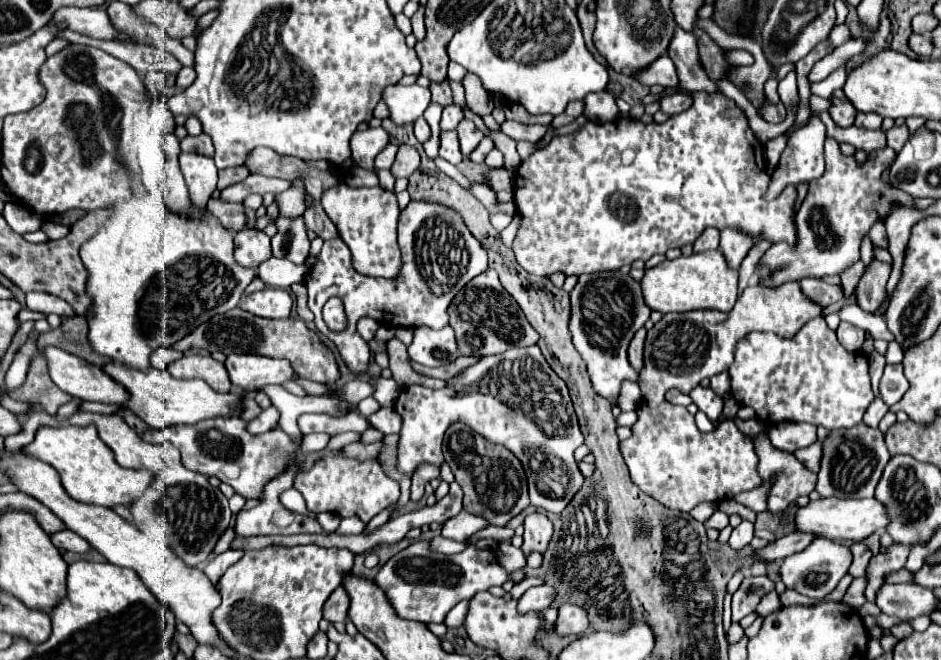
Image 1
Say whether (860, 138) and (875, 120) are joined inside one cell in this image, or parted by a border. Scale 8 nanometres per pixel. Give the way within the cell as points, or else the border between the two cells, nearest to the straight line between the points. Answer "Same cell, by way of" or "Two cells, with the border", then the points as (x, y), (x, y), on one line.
Two cells, with the border (854, 125), (856, 127), (869, 130), (881, 129)

